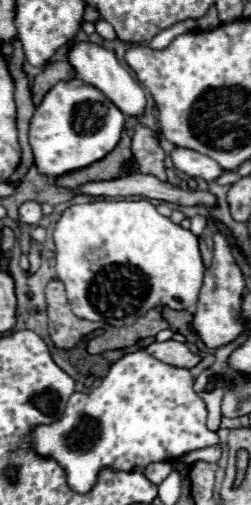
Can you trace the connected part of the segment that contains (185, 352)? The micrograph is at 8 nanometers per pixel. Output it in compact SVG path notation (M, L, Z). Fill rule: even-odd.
M167 340L167 342L153 342L145 348L153 358L167 362L167 364L175 364L181 368L193 368L201 358L197 354L193 354L183 342L175 342L175 340Z

